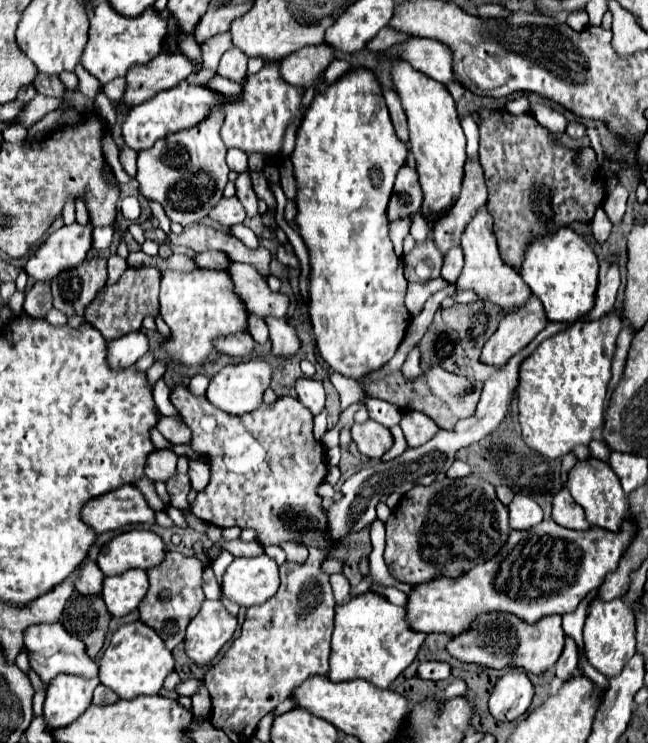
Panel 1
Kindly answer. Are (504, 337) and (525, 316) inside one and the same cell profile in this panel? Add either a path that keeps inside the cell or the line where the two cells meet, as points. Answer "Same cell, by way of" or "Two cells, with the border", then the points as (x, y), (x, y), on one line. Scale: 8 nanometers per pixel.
Same cell, by way of (506, 338), (523, 327)

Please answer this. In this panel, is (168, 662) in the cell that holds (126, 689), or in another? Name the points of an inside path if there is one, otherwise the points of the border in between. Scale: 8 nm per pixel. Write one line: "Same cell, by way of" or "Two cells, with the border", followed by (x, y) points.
Same cell, by way of (130, 685)

